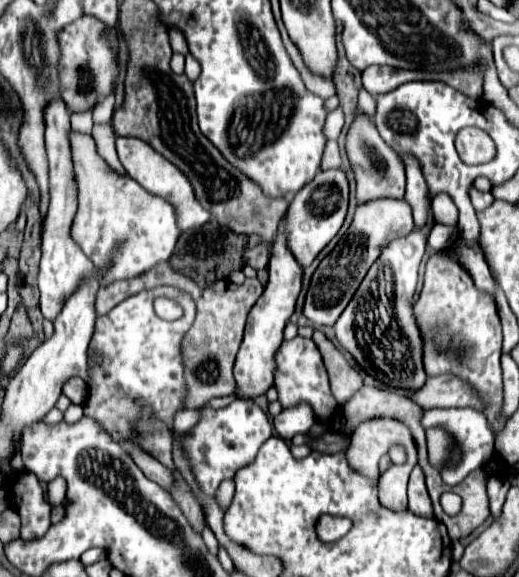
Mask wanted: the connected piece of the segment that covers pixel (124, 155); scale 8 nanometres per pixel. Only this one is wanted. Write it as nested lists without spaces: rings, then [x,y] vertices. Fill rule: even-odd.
[[[130,136],[130,138],[116,138],[116,150],[118,150],[118,158],[130,178],[134,178],[150,194],[162,196],[176,208],[178,218],[180,218],[180,230],[198,228],[198,226],[210,222],[212,214],[208,214],[208,210],[204,210],[204,206],[200,206],[200,202],[196,202],[192,182],[188,182],[188,178],[184,178],[184,172],[180,172],[178,166],[172,166],[172,162],[168,162],[164,156],[160,156],[156,150],[152,150],[152,146],[148,146],[140,138]]]

